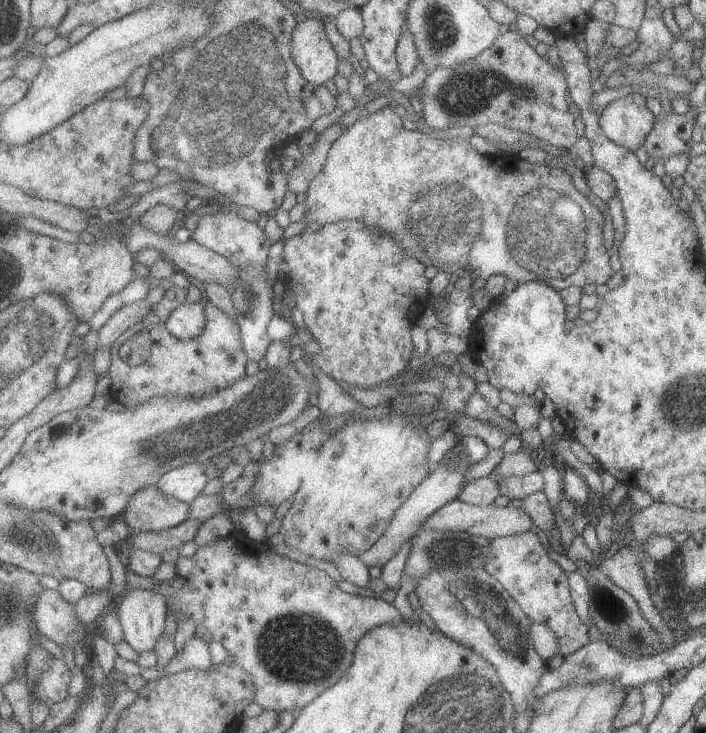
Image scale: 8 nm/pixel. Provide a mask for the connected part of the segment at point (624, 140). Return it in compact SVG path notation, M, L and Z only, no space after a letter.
M640 94L618 97L601 109L599 129L615 145L633 153L643 145L655 118L645 107L646 98Z

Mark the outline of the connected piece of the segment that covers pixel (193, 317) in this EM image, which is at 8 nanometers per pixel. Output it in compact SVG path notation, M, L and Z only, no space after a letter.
M185 302L173 312L166 326L171 335L181 339L195 339L205 333L208 324L207 314L206 305Z

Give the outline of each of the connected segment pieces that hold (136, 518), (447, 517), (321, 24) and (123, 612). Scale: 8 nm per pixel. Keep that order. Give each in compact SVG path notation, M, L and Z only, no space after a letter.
M155 485L136 493L122 520L133 532L162 532L184 524L191 517L191 503L162 494Z
M457 499L443 506L438 512L435 512L435 515L431 516L431 518L425 522L425 525L418 531L418 534L428 529L436 529L443 532L458 531L474 536L481 536L491 541L498 537L516 536L523 532L528 532L531 525L531 518L520 508L498 508L494 505L485 507L467 505L465 502Z
M311 16L300 19L294 33L294 58L311 85L322 86L341 72L335 46L329 41L325 21Z
M135 588L125 594L118 608L124 629L126 642L140 655L153 651L159 638L164 637L167 622L168 605L166 599L156 594L153 589Z

